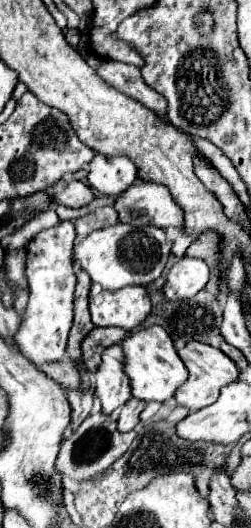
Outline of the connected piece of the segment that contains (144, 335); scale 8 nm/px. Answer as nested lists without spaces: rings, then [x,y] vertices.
[[[141,327],[121,343],[123,351],[127,355],[127,365],[125,371],[131,379],[131,395],[141,399],[141,401],[167,401],[175,395],[177,387],[185,383],[189,377],[189,371],[185,371],[185,363],[181,363],[181,357],[173,345],[173,339],[169,333],[159,327]]]

